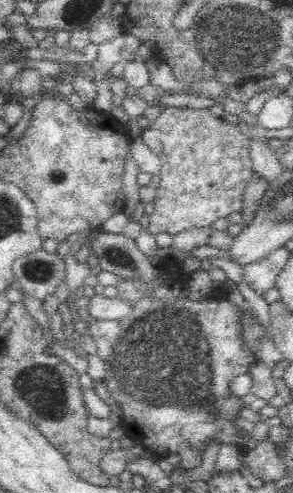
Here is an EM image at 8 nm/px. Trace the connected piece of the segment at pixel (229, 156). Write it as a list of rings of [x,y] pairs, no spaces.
[[[160,105],[160,115],[141,129],[140,135],[144,144],[161,161],[159,178],[160,187],[156,189],[154,213],[149,216],[148,233],[169,233],[176,235],[182,231],[212,226],[220,218],[227,218],[232,213],[240,213],[243,207],[243,196],[246,187],[254,175],[250,156],[250,141],[242,133],[236,119],[216,116],[209,108],[175,107]]]

